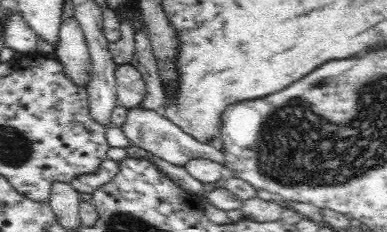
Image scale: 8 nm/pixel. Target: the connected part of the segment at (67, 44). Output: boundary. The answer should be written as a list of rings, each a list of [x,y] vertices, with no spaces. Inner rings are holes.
[[[73,16],[62,22],[59,29],[59,43],[56,44],[52,57],[62,63],[67,78],[75,86],[88,89],[92,82],[92,55],[84,30],[80,22]]]

